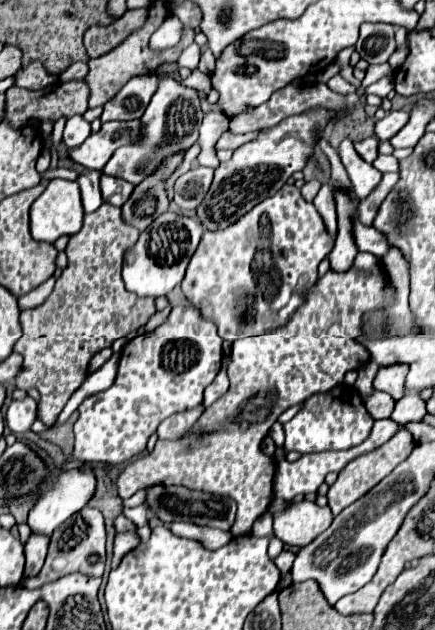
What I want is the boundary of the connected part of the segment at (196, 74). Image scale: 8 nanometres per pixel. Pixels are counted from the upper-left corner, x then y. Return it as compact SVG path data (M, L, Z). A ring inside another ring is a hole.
M195 68L191 74L182 81L184 86L188 86L208 94L212 89L210 75L201 72L198 68Z

